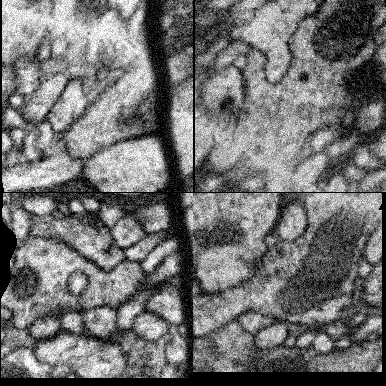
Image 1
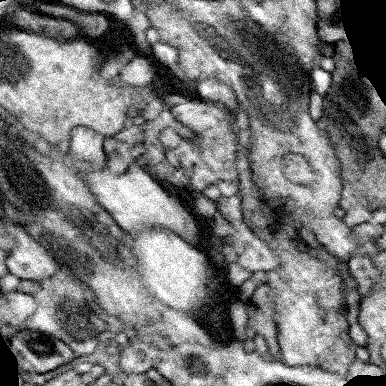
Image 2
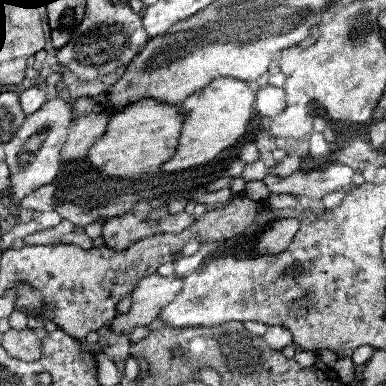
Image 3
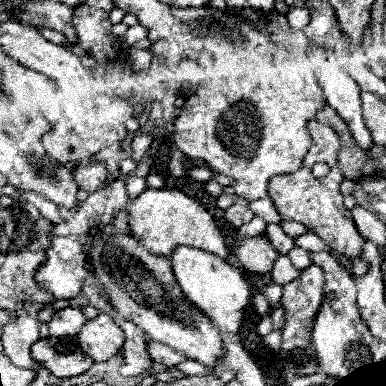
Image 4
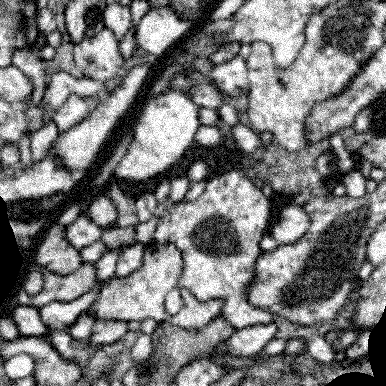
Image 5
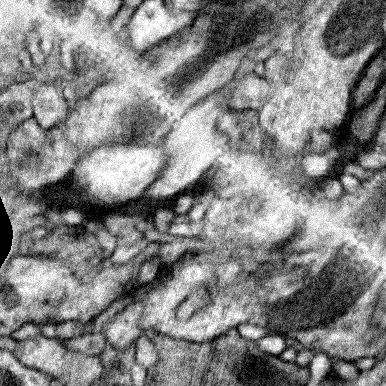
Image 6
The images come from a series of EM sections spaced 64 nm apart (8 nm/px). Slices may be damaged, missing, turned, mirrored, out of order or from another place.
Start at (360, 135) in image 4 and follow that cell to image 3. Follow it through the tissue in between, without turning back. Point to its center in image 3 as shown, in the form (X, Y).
(277, 337)

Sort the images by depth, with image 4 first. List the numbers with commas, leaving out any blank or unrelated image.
4, 5, 1, 6, 2, 3

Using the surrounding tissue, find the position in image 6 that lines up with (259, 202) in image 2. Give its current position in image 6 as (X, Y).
(180, 253)

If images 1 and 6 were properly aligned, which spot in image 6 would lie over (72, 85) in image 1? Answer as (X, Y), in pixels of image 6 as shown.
(53, 86)

